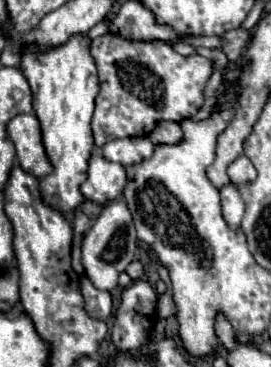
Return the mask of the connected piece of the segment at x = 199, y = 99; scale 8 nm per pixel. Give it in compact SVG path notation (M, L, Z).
M117 34L95 38L91 42L91 54L101 80L101 92L95 100L91 120L95 146L99 148L113 138L147 136L157 122L181 122L203 106L203 88L213 64L199 54L181 56L167 42L137 42Z

